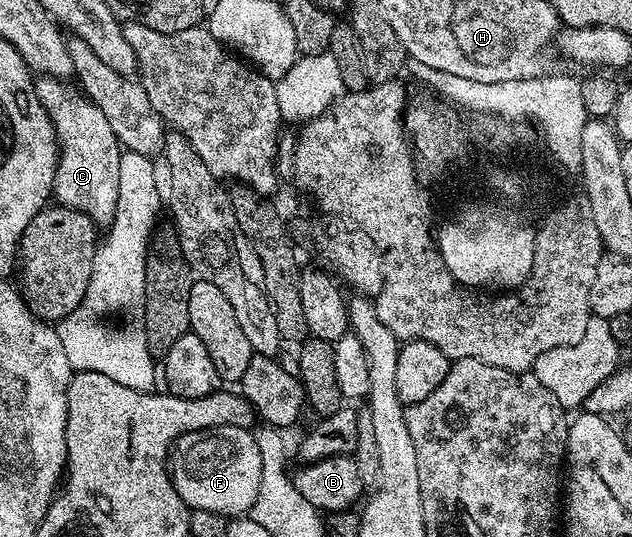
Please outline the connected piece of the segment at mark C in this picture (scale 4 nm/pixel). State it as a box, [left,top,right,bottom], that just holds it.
[35,76,122,227]

